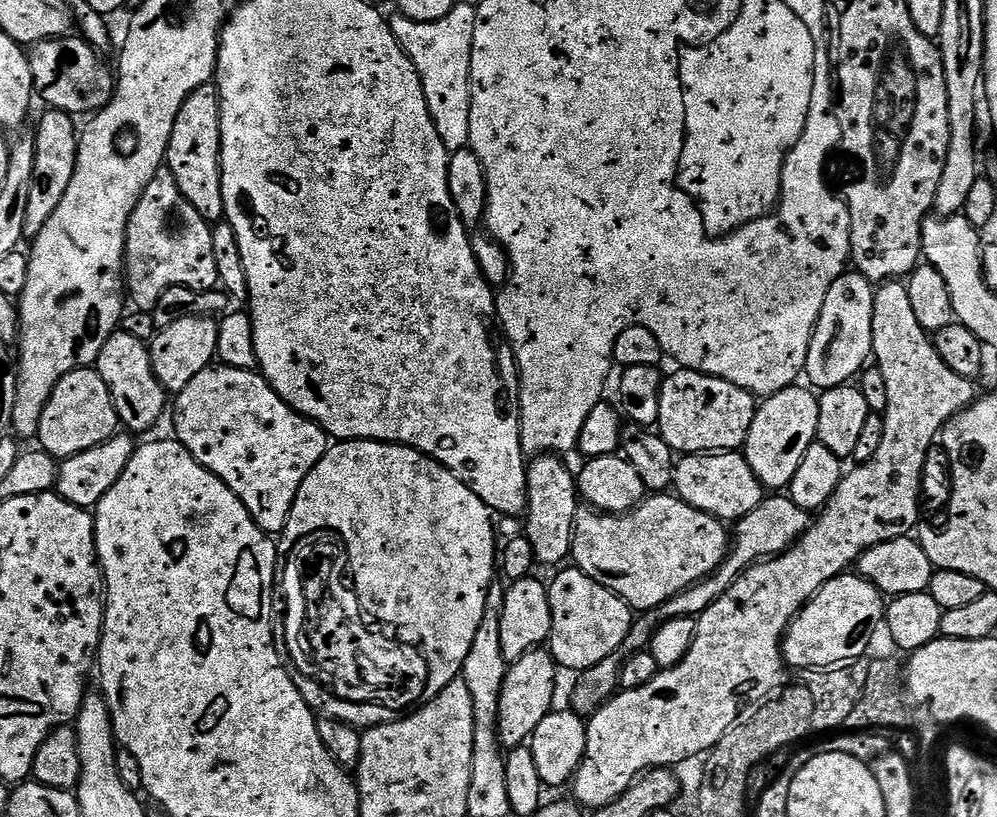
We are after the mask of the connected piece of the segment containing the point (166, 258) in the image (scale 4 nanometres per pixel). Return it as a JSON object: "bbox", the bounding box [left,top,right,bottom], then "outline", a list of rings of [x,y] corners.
{"bbox":[124,170,220,312],"outline":[[[167,170],[156,173],[146,186],[126,230],[124,274],[126,296],[138,312],[151,312],[158,298],[171,288],[192,288],[207,294],[220,283],[218,262],[214,262],[213,225],[186,202],[174,174]]]}

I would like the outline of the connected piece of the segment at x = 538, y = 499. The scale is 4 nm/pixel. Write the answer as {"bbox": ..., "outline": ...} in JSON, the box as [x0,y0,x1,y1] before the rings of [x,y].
{"bbox":[522,454,578,566],"outline":[[[545,454],[533,456],[527,461],[528,510],[522,532],[533,547],[535,563],[540,566],[563,565],[572,555],[572,531],[576,525],[578,507],[578,480],[574,472],[560,460],[563,459],[559,455]]]}

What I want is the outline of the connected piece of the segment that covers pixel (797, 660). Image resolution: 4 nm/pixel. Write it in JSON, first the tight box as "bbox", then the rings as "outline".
{"bbox":[782,574,886,670],"outline":[[[859,574],[836,576],[822,586],[788,627],[782,651],[789,669],[831,670],[856,662],[886,620],[886,597]]]}

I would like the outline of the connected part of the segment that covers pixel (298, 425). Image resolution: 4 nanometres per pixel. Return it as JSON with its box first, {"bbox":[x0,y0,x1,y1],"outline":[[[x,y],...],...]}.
{"bbox":[175,366,328,534],"outline":[[[210,366],[202,370],[202,374],[186,386],[186,390],[178,393],[175,400],[175,439],[203,468],[213,472],[218,479],[226,482],[226,486],[230,486],[230,490],[234,490],[260,529],[269,534],[283,533],[302,482],[306,482],[310,470],[314,470],[328,452],[328,433],[323,432],[313,420],[295,412],[256,370],[247,372]]]}

